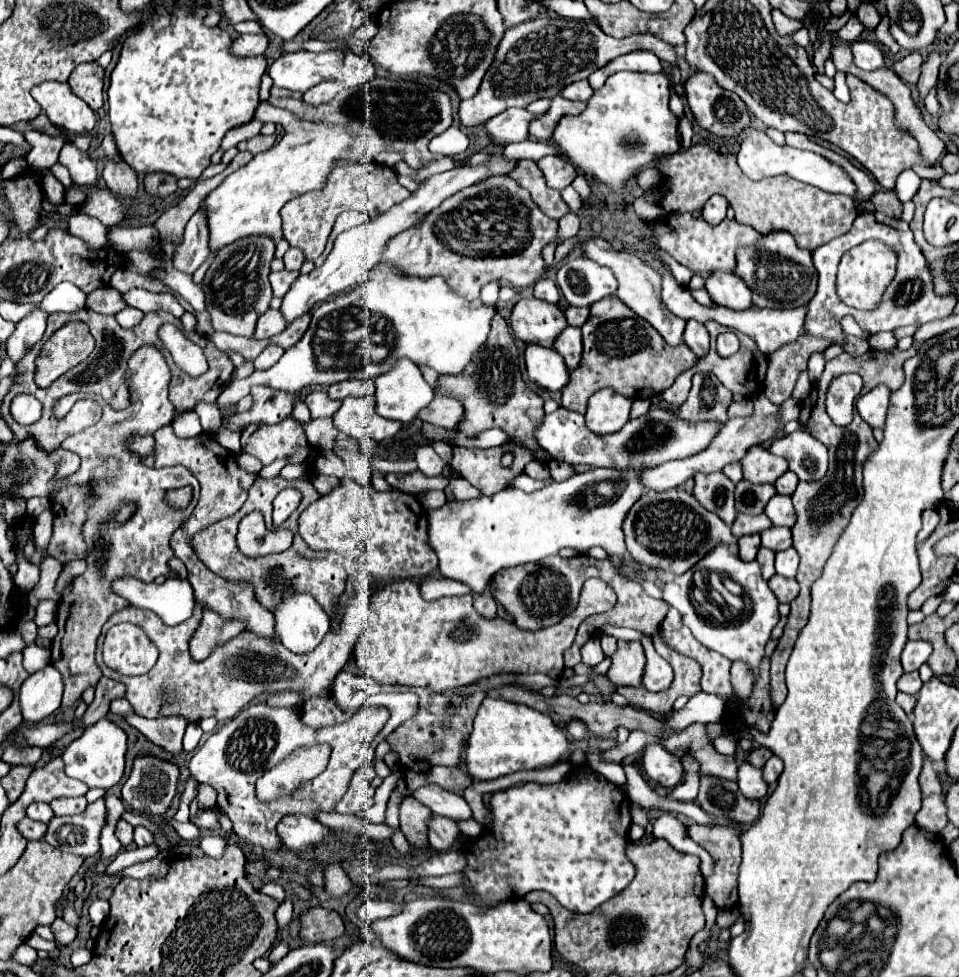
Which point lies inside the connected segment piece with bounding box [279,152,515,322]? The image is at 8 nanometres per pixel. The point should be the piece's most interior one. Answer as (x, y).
(355, 252)

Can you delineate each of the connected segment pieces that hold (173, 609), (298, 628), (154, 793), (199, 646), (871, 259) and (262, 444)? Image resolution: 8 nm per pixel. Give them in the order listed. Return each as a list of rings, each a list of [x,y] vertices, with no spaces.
[[[167,578],[163,584],[143,584],[139,580],[115,580],[113,588],[133,606],[153,610],[165,626],[177,626],[193,616],[195,596],[187,580]]]
[[[295,594],[283,600],[273,616],[281,644],[295,654],[313,652],[331,628],[329,616],[323,608],[319,608],[319,604],[305,594]]]
[[[139,754],[133,760],[131,774],[127,782],[123,784],[123,800],[141,814],[151,814],[151,816],[161,816],[169,810],[173,796],[177,794],[177,780],[179,780],[179,766],[167,760],[161,760],[157,756],[149,754]]]
[[[203,612],[203,620],[199,622],[199,628],[195,630],[193,638],[189,640],[191,656],[199,662],[213,654],[215,648],[223,646],[231,638],[235,638],[239,632],[243,632],[243,624],[239,622],[227,622],[215,612]]]
[[[867,240],[855,248],[851,248],[839,264],[837,274],[837,294],[843,302],[847,302],[853,308],[871,310],[881,300],[881,294],[885,286],[891,282],[891,276],[895,274],[895,254],[879,240]]]
[[[285,418],[273,426],[259,424],[255,430],[251,428],[251,432],[245,428],[241,446],[243,452],[257,456],[263,466],[271,464],[273,460],[287,458],[289,464],[303,462],[309,472],[315,472],[315,464],[309,462],[319,456],[319,450],[307,442],[303,428],[293,418]]]

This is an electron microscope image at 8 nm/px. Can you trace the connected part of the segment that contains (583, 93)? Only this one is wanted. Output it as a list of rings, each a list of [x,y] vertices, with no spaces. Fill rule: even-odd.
[[[579,80],[579,82],[563,88],[561,96],[567,100],[589,100],[593,96],[593,92],[591,92],[591,86],[587,84],[587,80]]]

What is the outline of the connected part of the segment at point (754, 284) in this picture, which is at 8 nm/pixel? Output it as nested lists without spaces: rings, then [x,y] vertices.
[[[771,232],[759,244],[739,248],[735,272],[751,288],[753,304],[759,308],[787,310],[805,306],[817,288],[817,276],[811,264],[811,252],[797,248],[789,232]]]

